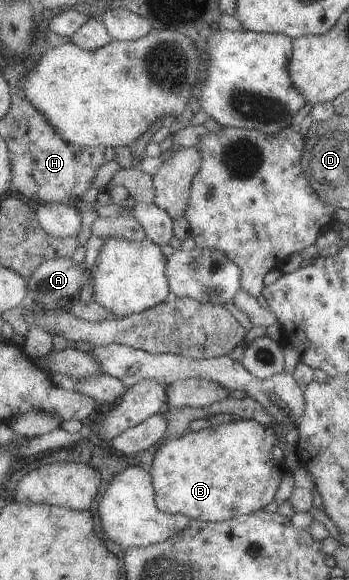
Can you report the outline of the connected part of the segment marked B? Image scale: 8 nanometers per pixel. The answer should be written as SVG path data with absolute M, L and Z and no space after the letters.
M238 419L230 423L210 425L197 432L166 442L152 459L149 467L153 475L157 506L171 514L182 514L193 520L223 522L253 514L270 505L280 489L284 468L284 447L277 429L256 420Z

